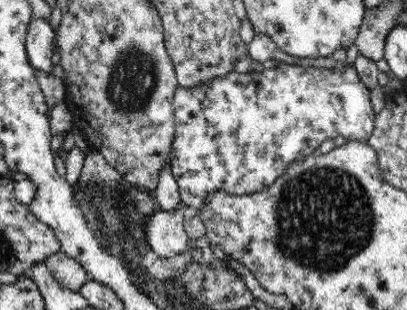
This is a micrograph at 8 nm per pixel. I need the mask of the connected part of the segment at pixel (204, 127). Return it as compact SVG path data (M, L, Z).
M280 62L279 67L265 69L262 73L232 72L214 78L207 86L178 86L173 106L176 135L168 165L178 184L181 204L193 213L206 207L212 193L242 196L265 191L271 187L274 179L282 176L286 167L300 157L315 153L324 141L342 136L348 141L366 143L373 133L376 117L370 103L370 90L362 83L354 68L304 68L284 62Z

